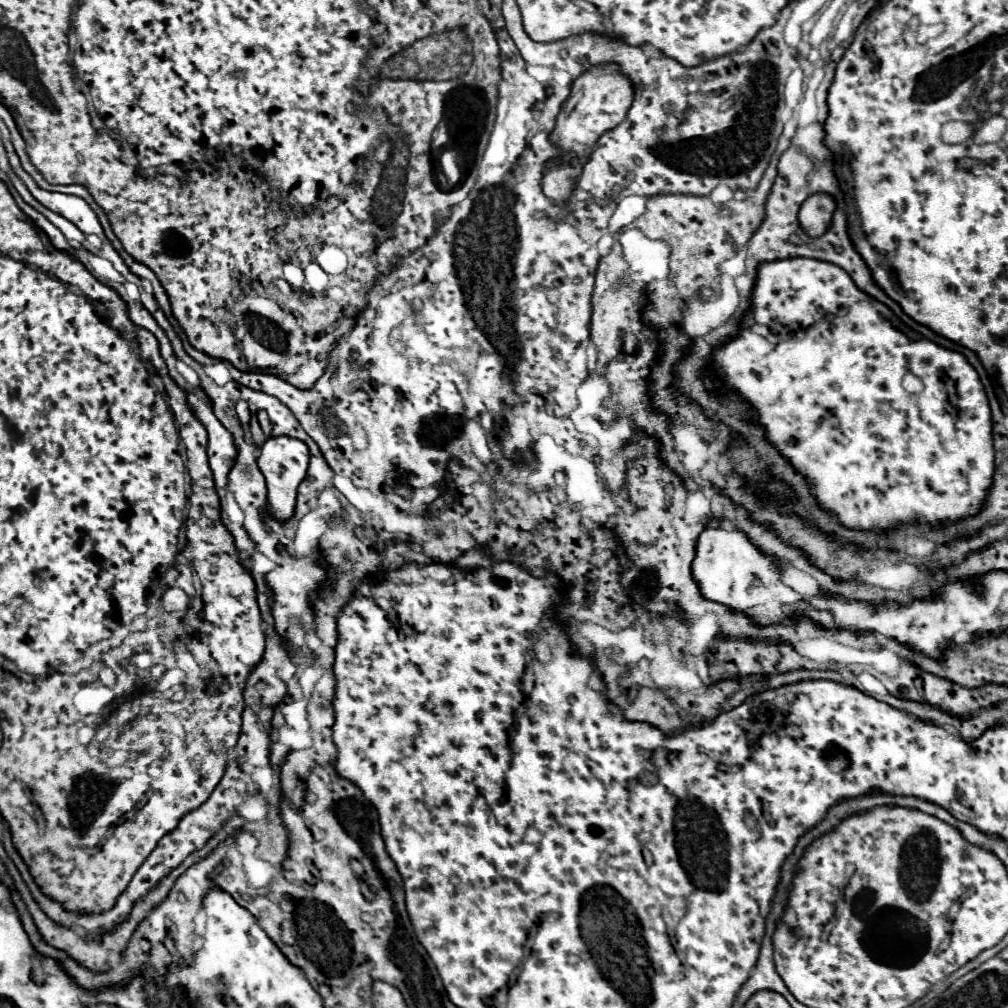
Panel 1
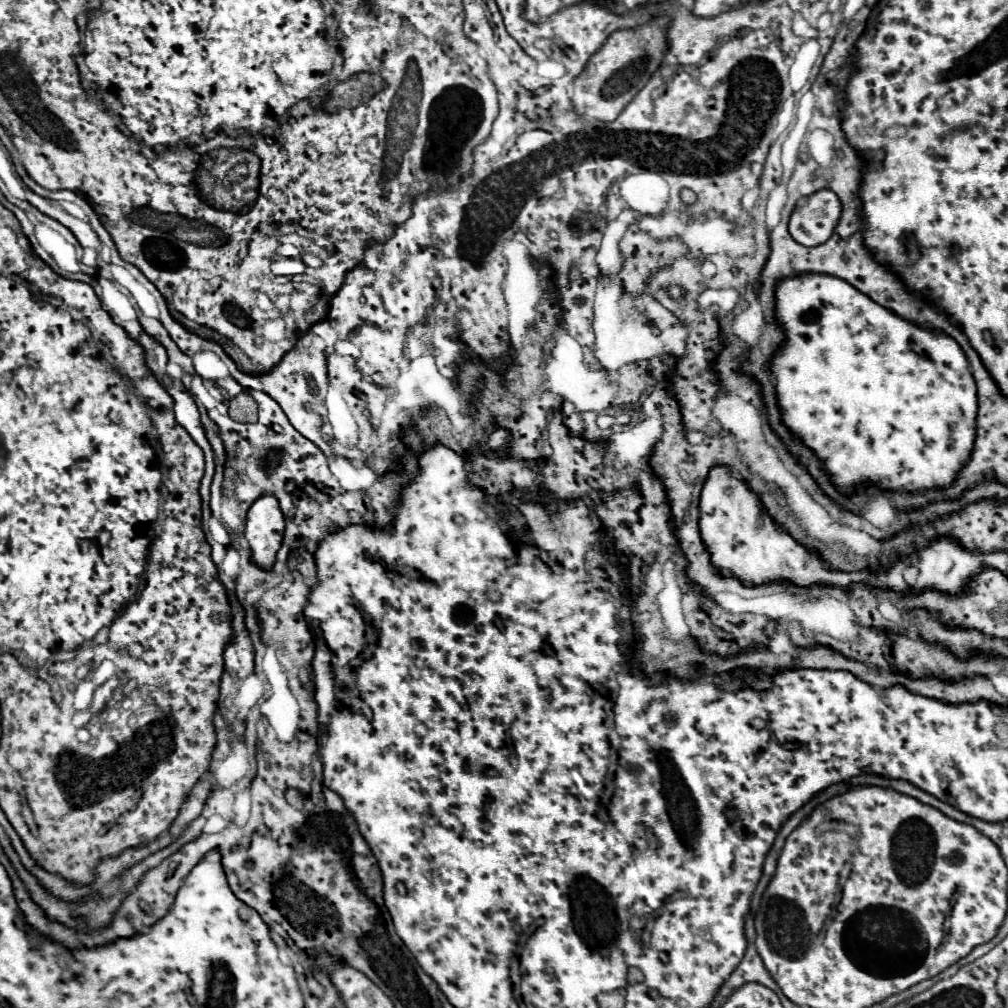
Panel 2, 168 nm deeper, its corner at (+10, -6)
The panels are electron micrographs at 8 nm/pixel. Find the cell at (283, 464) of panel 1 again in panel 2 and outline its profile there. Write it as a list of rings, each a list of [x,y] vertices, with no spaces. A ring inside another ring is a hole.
[[[261,496],[253,502],[247,512],[245,522],[245,538],[251,546],[251,554],[257,566],[263,570],[271,570],[275,562],[275,554],[281,546],[285,530],[285,520],[279,510],[279,502],[271,496]]]

